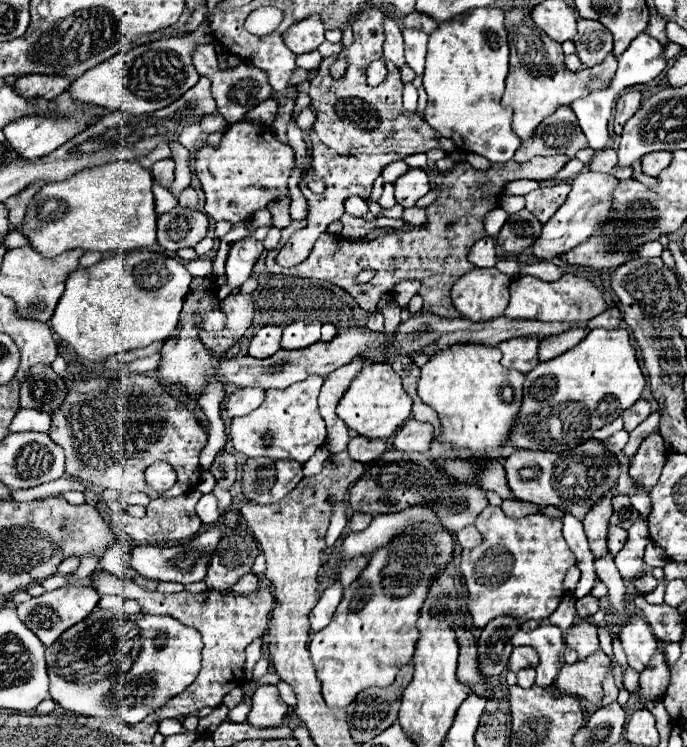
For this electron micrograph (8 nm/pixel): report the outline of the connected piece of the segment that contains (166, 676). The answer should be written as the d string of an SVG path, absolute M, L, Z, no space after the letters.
M94 608L90 616L68 628L52 646L46 648L46 666L50 676L50 696L64 710L82 716L118 716L126 724L138 724L148 714L164 706L170 698L178 696L186 686L194 682L200 672L202 636L196 628L184 626L170 616L150 616L134 614L122 616L120 612L110 612Z

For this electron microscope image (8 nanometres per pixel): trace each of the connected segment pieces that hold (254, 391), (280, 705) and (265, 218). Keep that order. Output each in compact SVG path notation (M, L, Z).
M236 388L234 392L230 392L226 396L224 410L226 410L228 418L246 416L262 404L262 398L264 398L262 388Z
M260 686L252 696L252 710L248 714L248 724L254 728L274 728L284 720L288 706L282 702L276 686Z
M266 208L254 212L254 216L250 216L250 220L246 222L246 228L248 228L250 232L254 232L254 230L260 228L260 226L272 226L272 214L270 214Z

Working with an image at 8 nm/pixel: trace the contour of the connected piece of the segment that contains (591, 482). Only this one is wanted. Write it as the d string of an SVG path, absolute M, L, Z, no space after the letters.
M588 440L578 448L562 454L540 452L540 450L538 452L518 450L504 460L506 480L514 498L532 502L536 506L562 508L562 512L568 512L578 520L584 520L592 504L600 500L608 490L616 488L620 468L622 466L616 462L616 458L608 454L604 444L598 440Z

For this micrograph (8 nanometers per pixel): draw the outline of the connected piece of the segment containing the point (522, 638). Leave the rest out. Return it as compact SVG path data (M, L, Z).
M542 620L532 632L518 630L512 638L512 646L532 646L540 654L540 664L536 668L536 684L552 686L560 668L560 652L564 650L562 630L550 620Z

